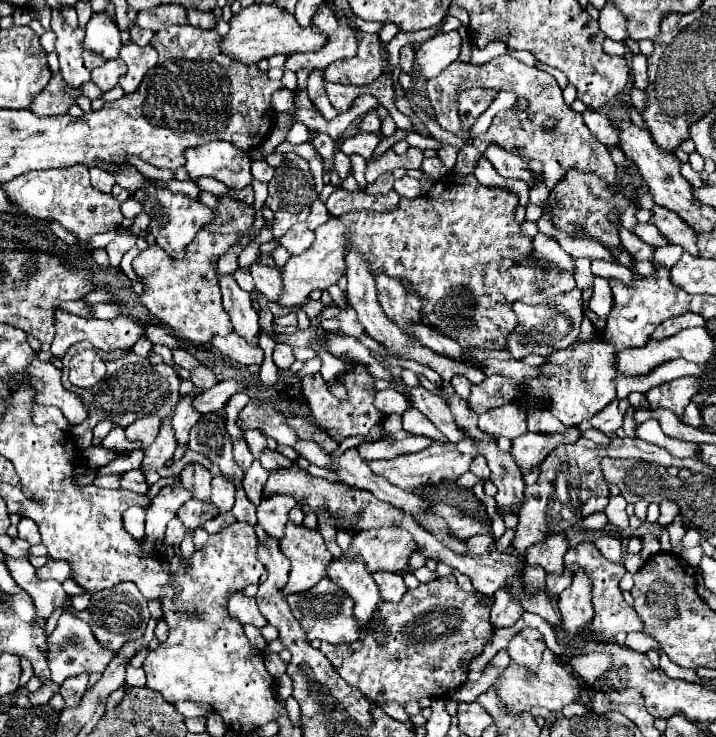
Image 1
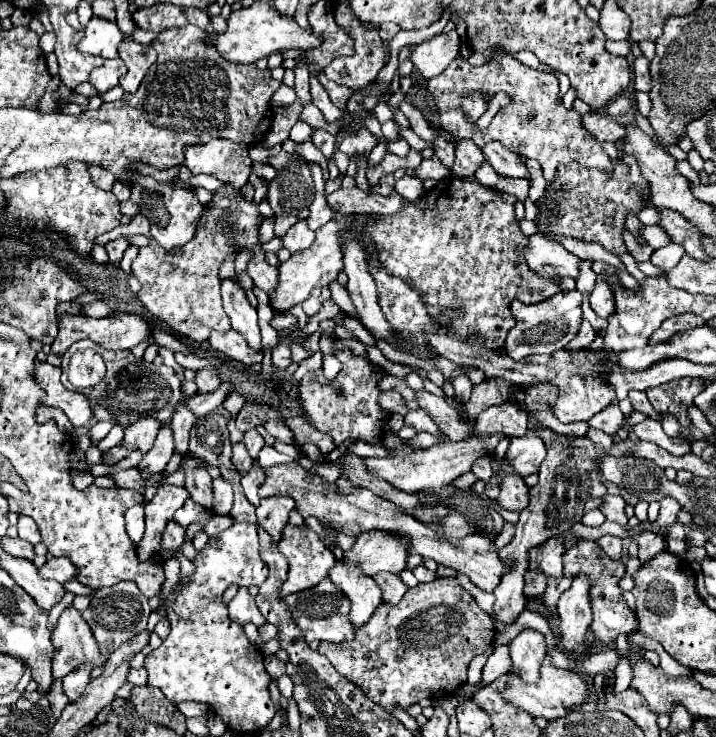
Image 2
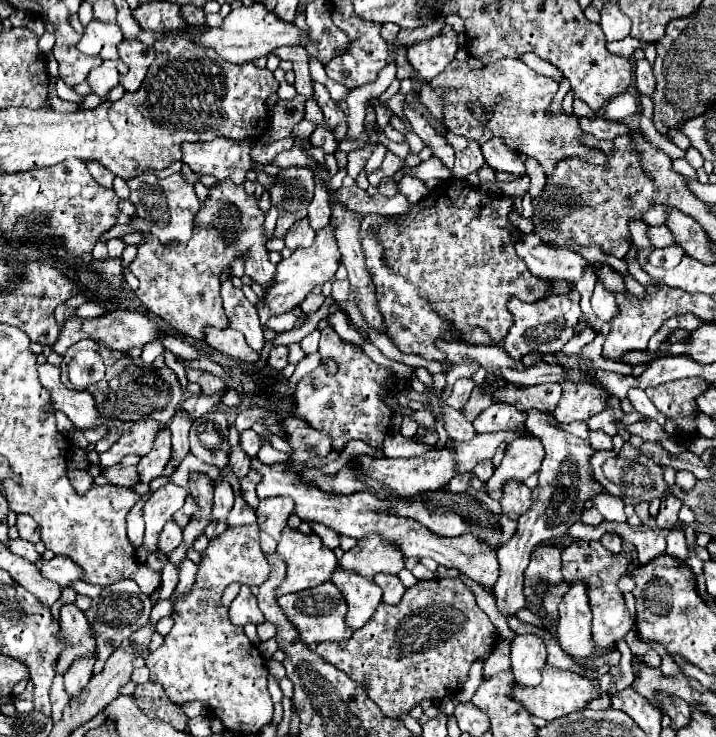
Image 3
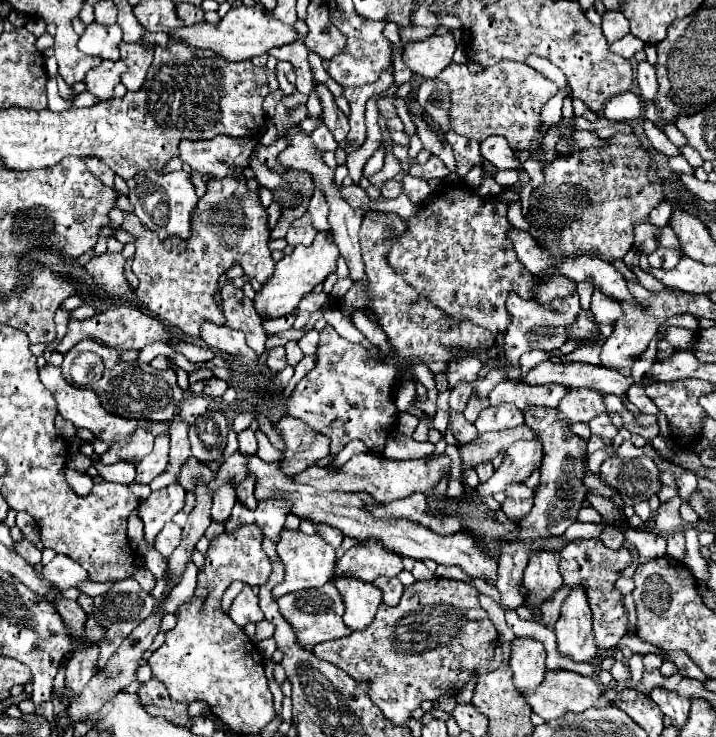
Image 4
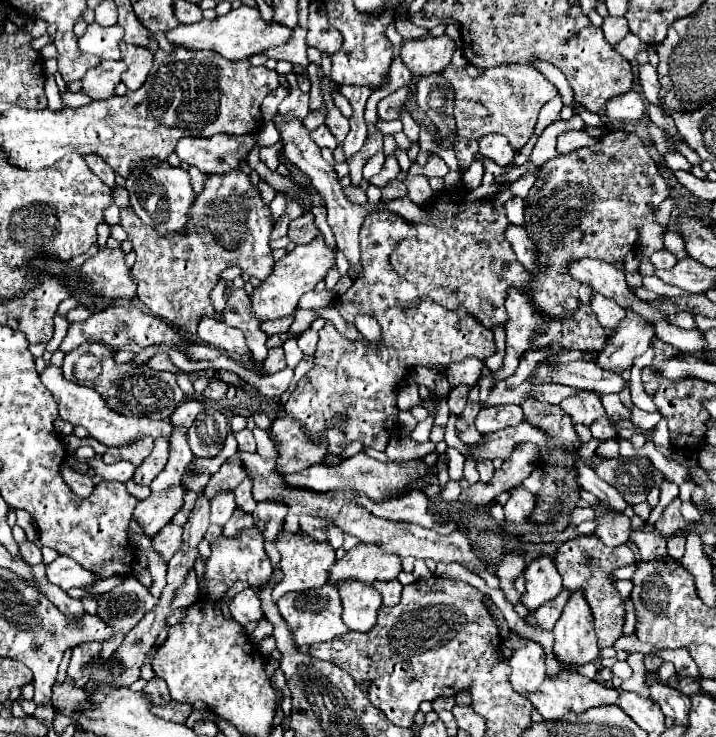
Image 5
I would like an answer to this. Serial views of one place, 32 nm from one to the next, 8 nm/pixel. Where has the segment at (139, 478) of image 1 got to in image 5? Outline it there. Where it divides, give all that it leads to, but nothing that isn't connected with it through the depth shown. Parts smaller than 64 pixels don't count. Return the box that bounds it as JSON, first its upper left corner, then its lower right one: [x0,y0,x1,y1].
[90,458,134,482]

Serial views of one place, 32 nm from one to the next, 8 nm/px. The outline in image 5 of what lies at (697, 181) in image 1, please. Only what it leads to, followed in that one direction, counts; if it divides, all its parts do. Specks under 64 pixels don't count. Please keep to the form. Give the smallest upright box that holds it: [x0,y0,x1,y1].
[664,152,692,172]

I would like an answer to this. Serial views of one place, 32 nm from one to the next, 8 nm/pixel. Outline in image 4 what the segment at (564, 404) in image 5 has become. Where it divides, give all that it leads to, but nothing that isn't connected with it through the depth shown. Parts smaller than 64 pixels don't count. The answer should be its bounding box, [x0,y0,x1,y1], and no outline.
[558,388,606,422]

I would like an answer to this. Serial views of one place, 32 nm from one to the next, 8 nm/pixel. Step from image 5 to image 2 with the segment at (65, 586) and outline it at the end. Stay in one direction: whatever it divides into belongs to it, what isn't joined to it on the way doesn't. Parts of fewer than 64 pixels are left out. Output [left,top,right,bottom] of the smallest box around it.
[38,558,76,584]

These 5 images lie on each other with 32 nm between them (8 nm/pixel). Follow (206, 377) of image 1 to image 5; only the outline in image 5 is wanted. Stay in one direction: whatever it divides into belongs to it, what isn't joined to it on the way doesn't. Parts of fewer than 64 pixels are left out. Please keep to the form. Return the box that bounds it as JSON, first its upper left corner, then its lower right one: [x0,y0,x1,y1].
[204,380,228,400]

